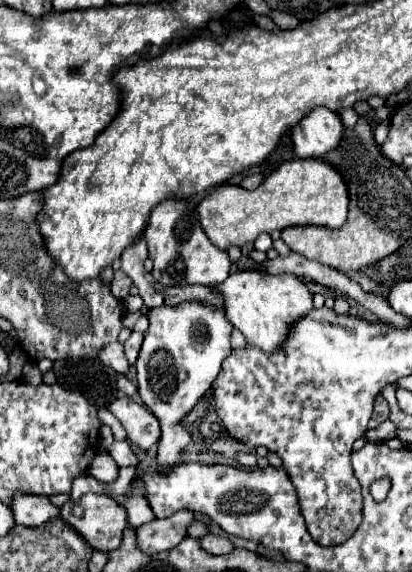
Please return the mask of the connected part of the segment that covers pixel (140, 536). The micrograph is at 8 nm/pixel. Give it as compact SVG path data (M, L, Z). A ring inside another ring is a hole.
M181 510L163 520L151 520L137 528L137 544L145 554L159 554L165 550L173 550L185 536L187 528L193 522L193 514L189 510Z

